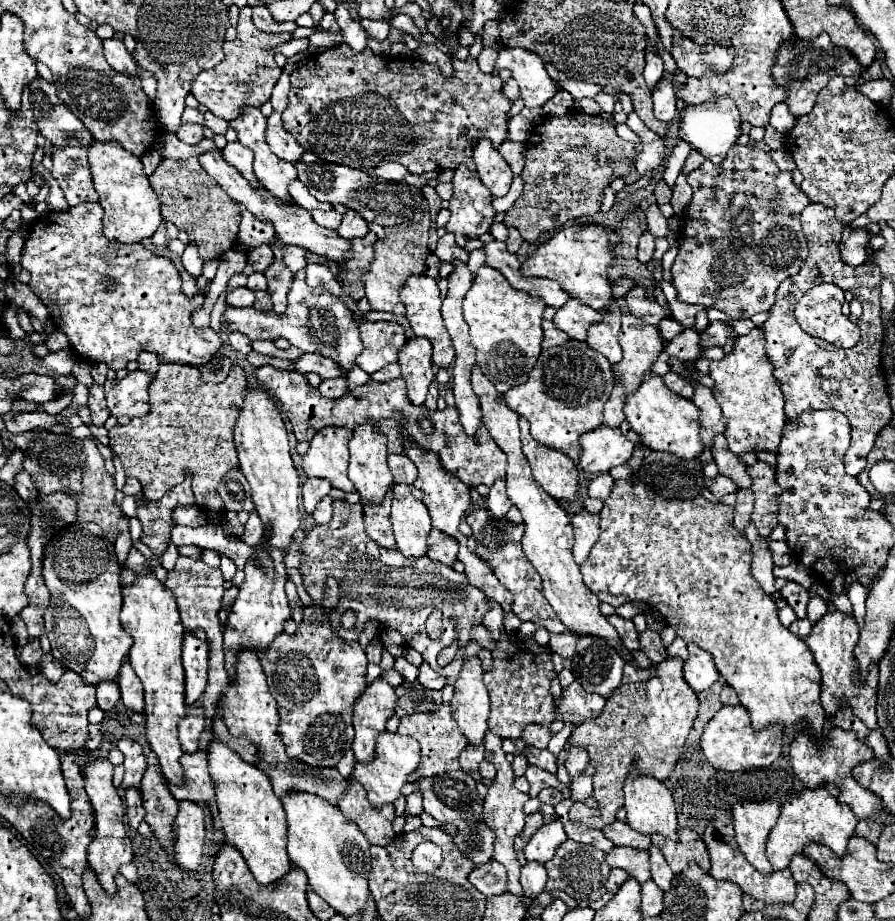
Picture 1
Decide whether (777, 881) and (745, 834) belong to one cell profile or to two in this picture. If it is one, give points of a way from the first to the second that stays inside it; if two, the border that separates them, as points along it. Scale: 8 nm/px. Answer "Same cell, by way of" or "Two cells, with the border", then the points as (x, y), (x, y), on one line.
Two cells, with the border (732, 806), (735, 837), (742, 854), (762, 874), (768, 875), (775, 871)

